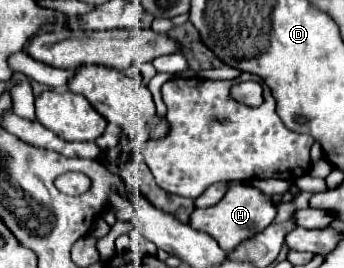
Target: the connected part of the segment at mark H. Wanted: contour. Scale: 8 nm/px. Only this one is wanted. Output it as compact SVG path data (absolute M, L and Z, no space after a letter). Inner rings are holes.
M234 184L218 204L194 210L190 214L188 224L194 226L194 230L202 230L212 238L216 238L224 252L232 252L242 240L264 230L274 220L274 216L276 216L276 206L268 200L268 196L264 196L260 190L248 184Z

